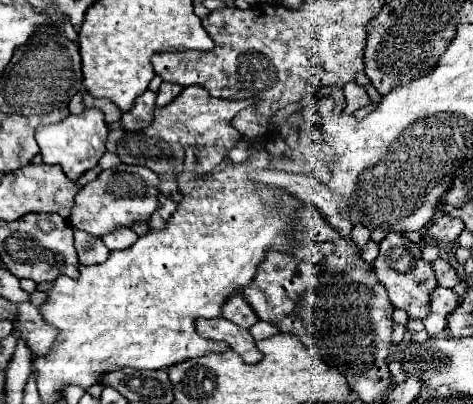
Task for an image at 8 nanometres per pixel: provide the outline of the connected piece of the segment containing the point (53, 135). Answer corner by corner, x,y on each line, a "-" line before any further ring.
86,108
82,114
70,114
64,122
40,126
36,130
36,142
40,146
40,156
44,164
56,164
70,180
78,180
96,166
100,156
106,152
104,142
108,136
108,126
104,122
104,114
96,108

